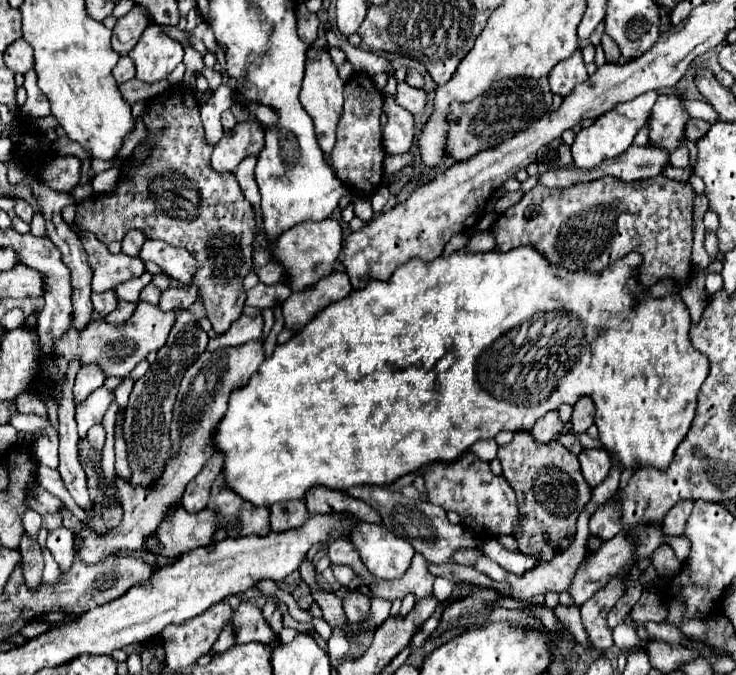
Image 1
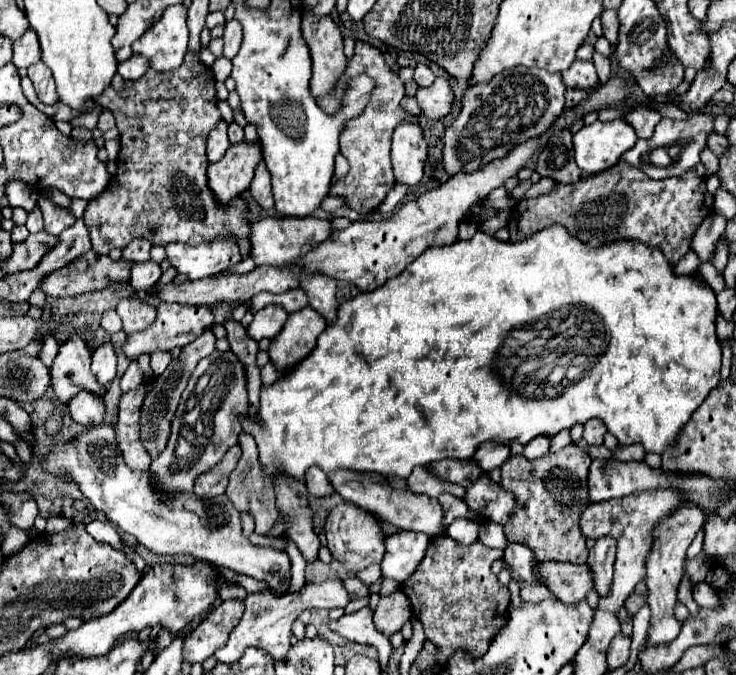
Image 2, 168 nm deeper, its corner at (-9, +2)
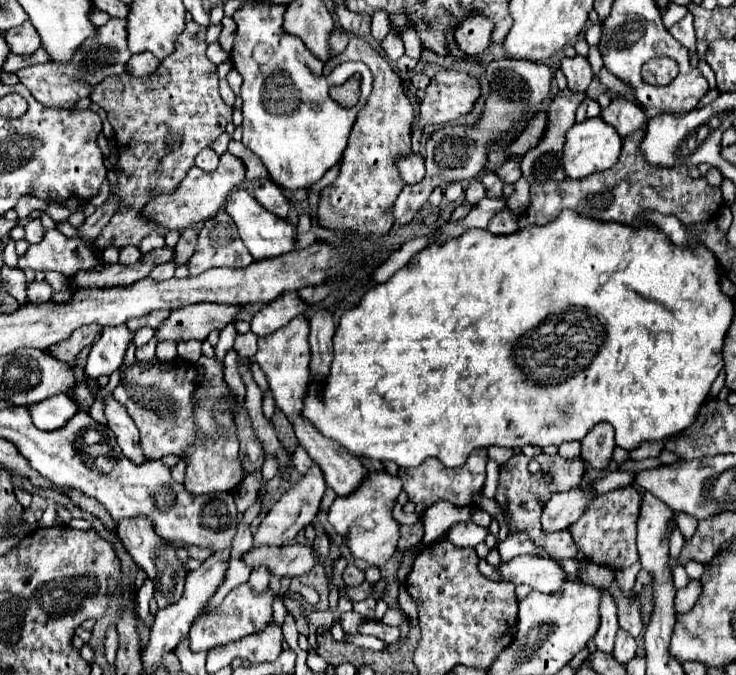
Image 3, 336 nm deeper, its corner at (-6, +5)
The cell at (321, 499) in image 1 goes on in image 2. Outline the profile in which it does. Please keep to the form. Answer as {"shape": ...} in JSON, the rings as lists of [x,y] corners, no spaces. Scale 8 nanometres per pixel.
{"shape":[[[316,466],[309,468],[305,472],[305,484],[307,484],[307,490],[313,496],[327,496],[327,494],[333,492],[333,486],[329,484],[327,474]]]}

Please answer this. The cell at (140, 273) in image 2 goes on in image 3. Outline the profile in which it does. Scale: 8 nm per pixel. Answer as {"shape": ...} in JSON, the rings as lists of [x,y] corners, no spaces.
{"shape":[[[170,261],[170,263],[162,263],[162,265],[158,265],[158,267],[154,267],[152,269],[152,273],[150,273],[150,277],[156,281],[156,279],[170,279],[172,275],[174,275],[174,263]]]}

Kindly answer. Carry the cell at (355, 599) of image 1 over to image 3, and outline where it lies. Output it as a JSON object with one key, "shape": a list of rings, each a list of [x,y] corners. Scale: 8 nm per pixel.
{"shape":[[[348,565],[344,571],[344,583],[346,585],[362,585],[364,583],[364,571],[356,565]]]}

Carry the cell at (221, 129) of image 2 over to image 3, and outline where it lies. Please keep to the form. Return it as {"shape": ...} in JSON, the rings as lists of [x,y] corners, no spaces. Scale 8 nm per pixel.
{"shape":[[[212,147],[202,149],[196,157],[196,167],[204,169],[204,171],[214,171],[218,167],[218,153]]]}

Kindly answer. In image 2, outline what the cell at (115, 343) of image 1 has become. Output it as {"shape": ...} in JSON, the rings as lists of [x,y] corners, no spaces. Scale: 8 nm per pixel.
{"shape":[[[161,306],[161,310],[157,310],[157,320],[153,322],[153,326],[149,326],[143,332],[127,336],[123,352],[127,358],[137,360],[137,356],[143,352],[151,354],[153,350],[173,350],[177,346],[185,346],[185,344],[193,342],[207,328],[213,328],[213,324],[215,324],[215,320],[207,306]]]}

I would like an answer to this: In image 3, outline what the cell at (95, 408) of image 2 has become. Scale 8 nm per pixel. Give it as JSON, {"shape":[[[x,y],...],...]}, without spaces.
{"shape":[[[64,393],[52,395],[50,399],[44,399],[28,409],[30,409],[34,425],[42,431],[52,431],[52,429],[62,427],[78,413],[76,401],[66,397]]]}

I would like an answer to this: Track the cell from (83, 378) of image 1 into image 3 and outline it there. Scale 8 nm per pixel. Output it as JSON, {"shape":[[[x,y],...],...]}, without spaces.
{"shape":[[[126,325],[106,327],[102,331],[102,337],[92,345],[84,371],[90,377],[112,375],[122,365],[122,357],[128,343],[130,343],[130,333]]]}

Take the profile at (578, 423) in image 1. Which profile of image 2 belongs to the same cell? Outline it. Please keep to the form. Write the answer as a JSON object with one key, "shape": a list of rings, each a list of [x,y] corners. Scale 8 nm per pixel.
{"shape":[[[589,420],[585,424],[585,432],[583,432],[583,442],[589,446],[599,446],[603,444],[603,436],[605,436],[605,424],[601,420]]]}

